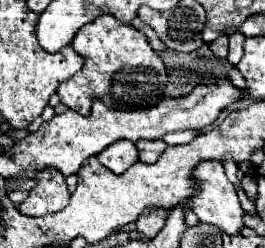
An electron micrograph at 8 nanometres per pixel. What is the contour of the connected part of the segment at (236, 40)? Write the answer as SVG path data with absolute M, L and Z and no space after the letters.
M233 33L233 35L229 35L229 57L227 57L227 61L229 63L233 63L233 65L237 65L239 61L241 61L241 55L243 55L243 41L245 41L247 37L243 35L243 33Z

